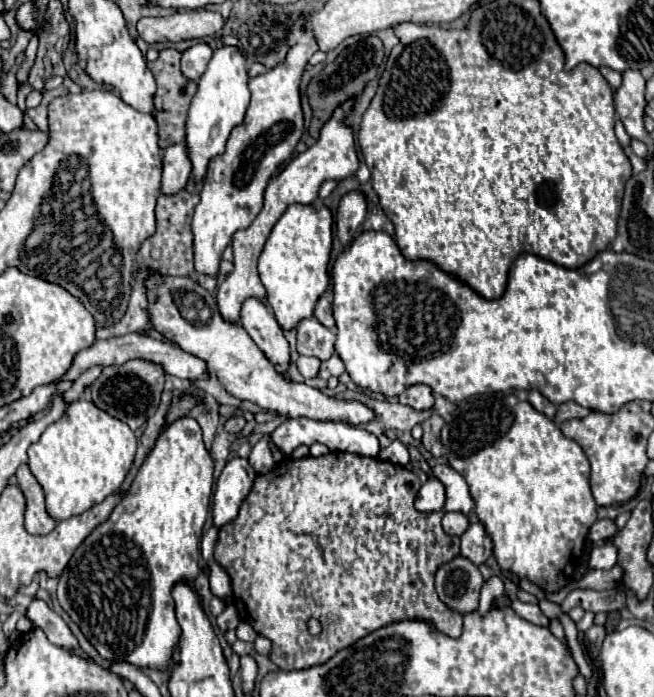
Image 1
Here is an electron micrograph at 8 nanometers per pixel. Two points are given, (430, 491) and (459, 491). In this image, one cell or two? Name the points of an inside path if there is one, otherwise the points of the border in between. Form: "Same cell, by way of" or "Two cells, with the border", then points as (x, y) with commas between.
Two cells, with the border (434, 475), (443, 483), (443, 486), (445, 487), (446, 502), (444, 510)

